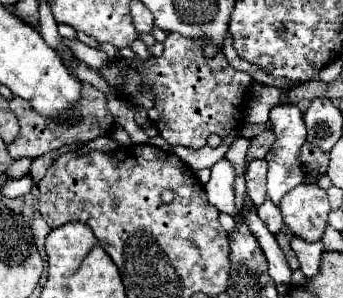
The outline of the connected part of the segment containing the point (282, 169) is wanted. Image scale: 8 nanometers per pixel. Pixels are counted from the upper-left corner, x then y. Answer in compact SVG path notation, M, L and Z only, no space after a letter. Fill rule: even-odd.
M285 104L285 106L275 106L269 112L269 120L273 122L273 132L275 132L275 142L271 152L265 156L267 164L269 164L269 174L267 174L267 196L269 200L273 200L275 206L279 206L279 200L295 186L303 184L305 180L305 170L299 164L299 150L307 138L307 130L303 124L303 116L299 112L297 106L293 104Z

